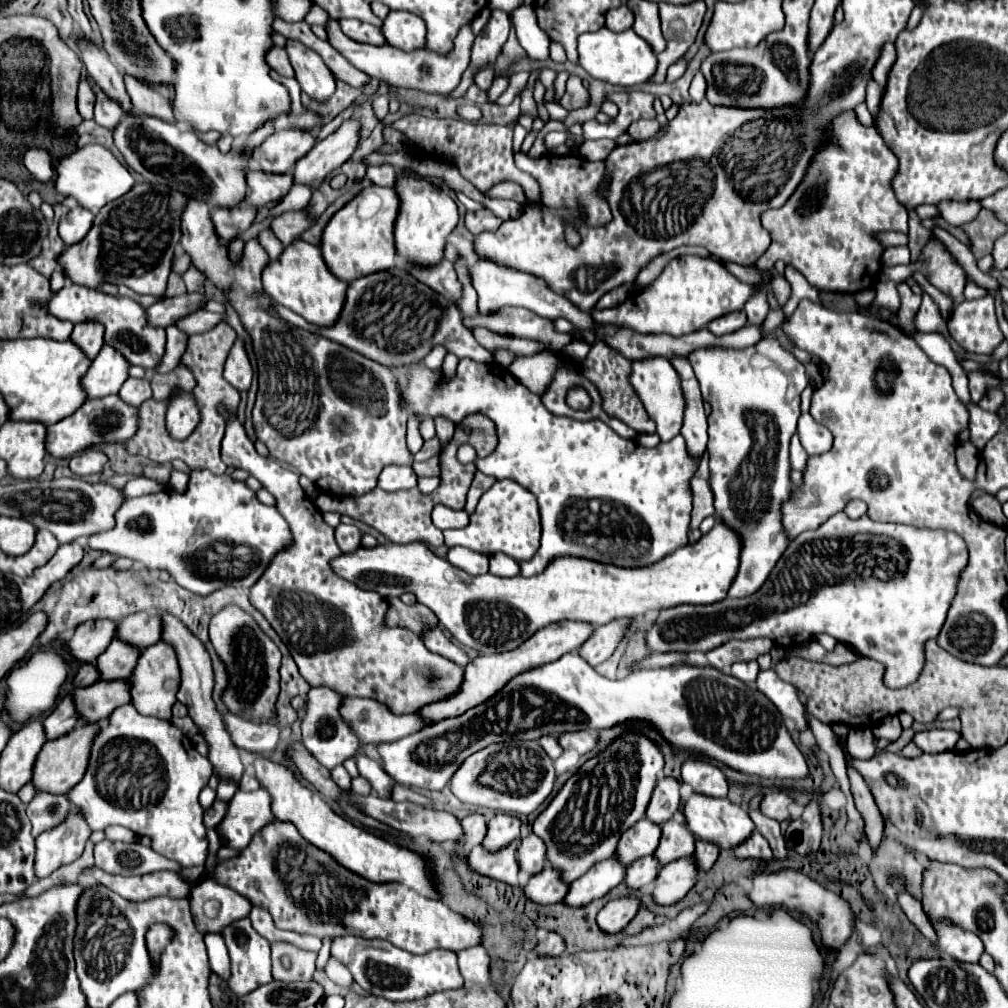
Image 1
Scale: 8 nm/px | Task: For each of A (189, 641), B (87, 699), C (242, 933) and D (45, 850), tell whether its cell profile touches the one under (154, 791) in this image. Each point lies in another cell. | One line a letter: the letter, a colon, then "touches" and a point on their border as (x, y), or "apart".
A: touches (210, 763)
B: touches (116, 708)
C: apart
D: touches (84, 817)

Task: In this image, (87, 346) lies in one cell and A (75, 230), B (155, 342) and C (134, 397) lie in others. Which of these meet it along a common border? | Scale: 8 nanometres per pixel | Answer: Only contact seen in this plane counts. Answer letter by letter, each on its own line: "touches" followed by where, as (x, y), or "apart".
A: apart
B: touches (97, 321)
C: apart

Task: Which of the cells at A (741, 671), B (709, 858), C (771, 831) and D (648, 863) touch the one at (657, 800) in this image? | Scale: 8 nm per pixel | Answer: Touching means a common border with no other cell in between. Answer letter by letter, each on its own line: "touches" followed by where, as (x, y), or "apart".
A: apart
B: apart
C: apart
D: apart

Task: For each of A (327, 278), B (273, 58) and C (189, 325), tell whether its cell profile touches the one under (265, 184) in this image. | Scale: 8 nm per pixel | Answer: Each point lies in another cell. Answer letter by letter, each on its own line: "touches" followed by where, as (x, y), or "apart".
A: apart
B: apart
C: apart

